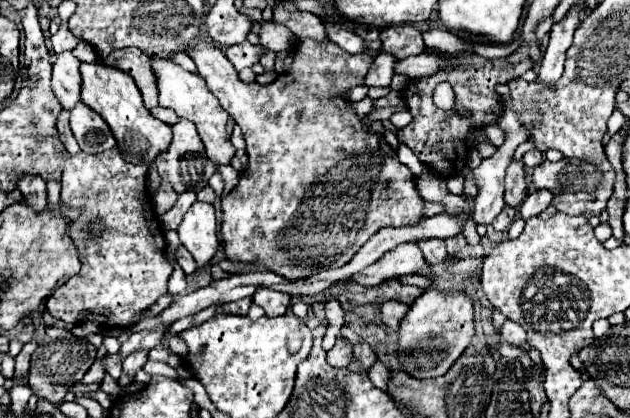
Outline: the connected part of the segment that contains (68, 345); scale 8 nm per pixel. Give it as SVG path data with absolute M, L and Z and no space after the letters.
M80 337L70 339L58 339L58 341L46 341L38 345L38 349L32 353L32 365L28 375L28 385L34 395L48 401L60 401L66 395L66 387L80 381L84 373L90 369L90 365L96 359L96 347Z

